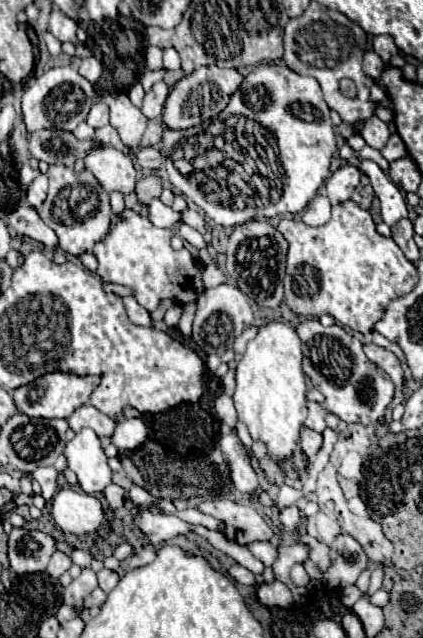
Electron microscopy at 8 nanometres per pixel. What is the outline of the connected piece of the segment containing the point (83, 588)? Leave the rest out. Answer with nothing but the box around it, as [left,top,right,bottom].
[63,569,97,611]

